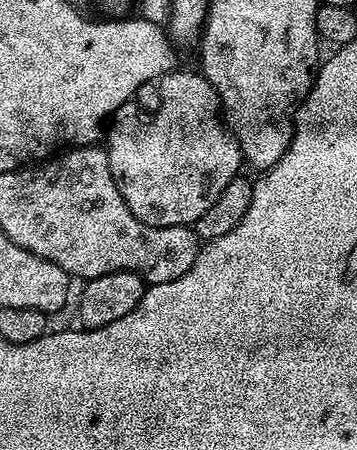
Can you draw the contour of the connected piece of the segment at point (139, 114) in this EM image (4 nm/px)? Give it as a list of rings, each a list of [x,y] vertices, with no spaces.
[[[176,67],[160,78],[160,106],[153,117],[143,113],[135,100],[130,100],[112,114],[106,129],[110,175],[114,175],[114,183],[122,199],[126,199],[126,207],[130,207],[130,211],[134,211],[142,223],[159,229],[179,225],[195,226],[196,221],[202,219],[202,215],[206,215],[214,203],[218,203],[218,195],[222,195],[222,191],[226,191],[226,187],[241,172],[240,144],[232,136],[222,116],[220,97],[203,72],[195,72]]]

